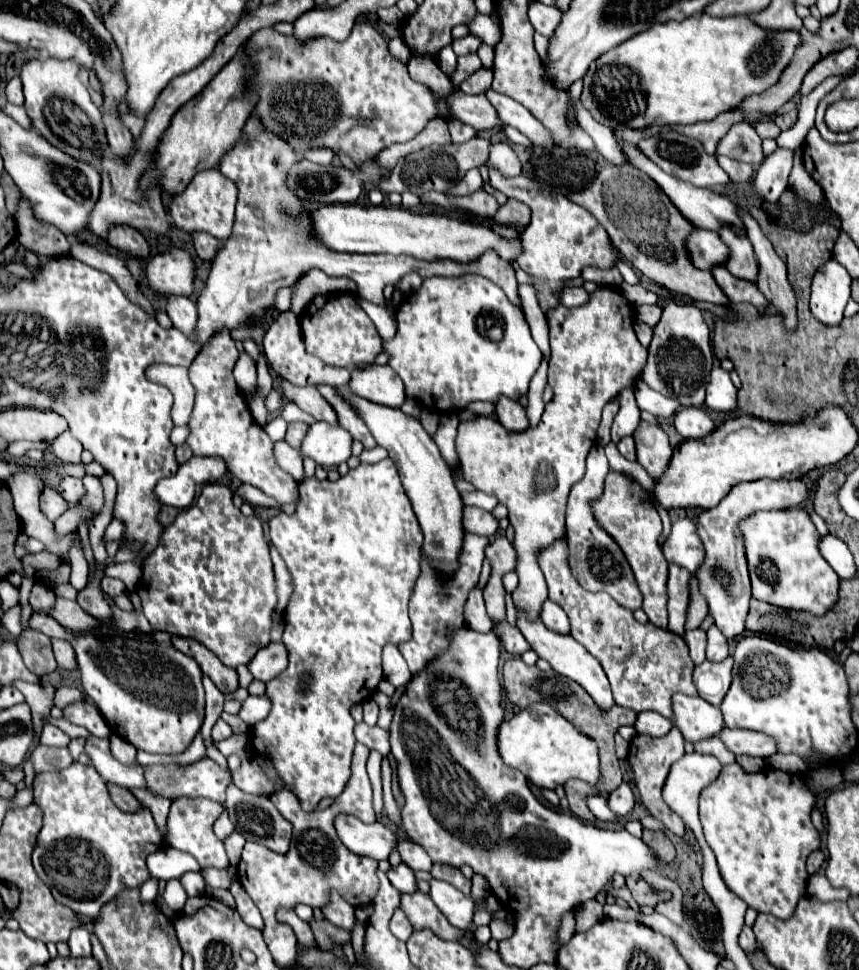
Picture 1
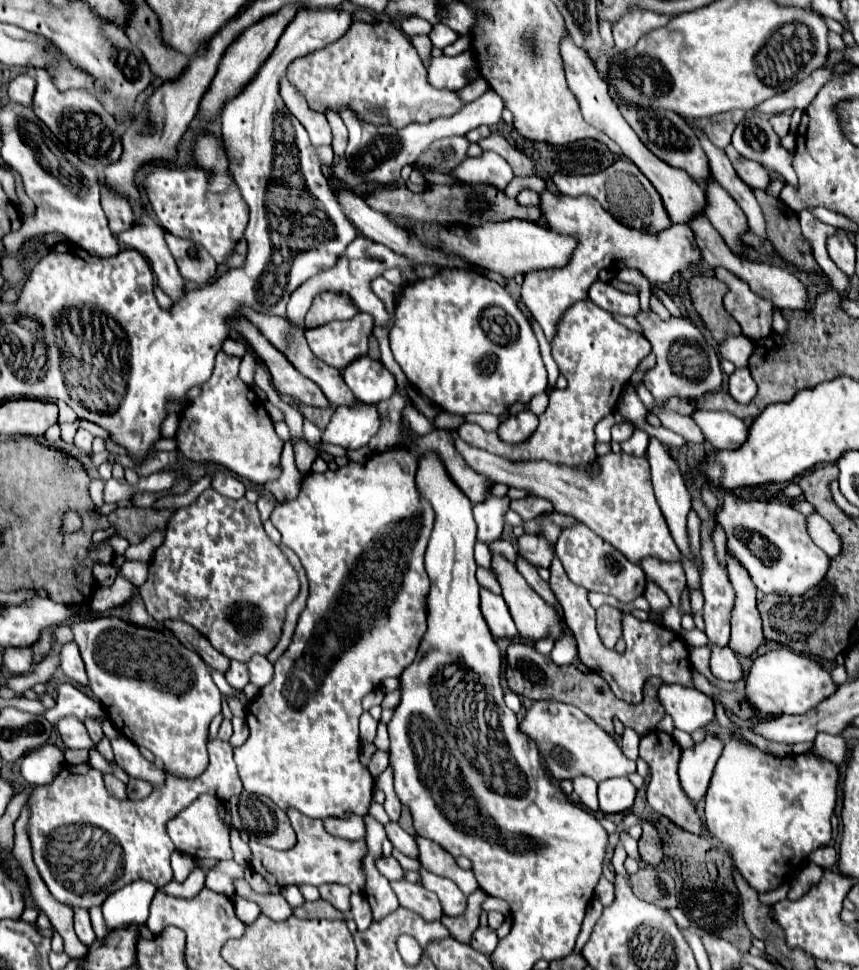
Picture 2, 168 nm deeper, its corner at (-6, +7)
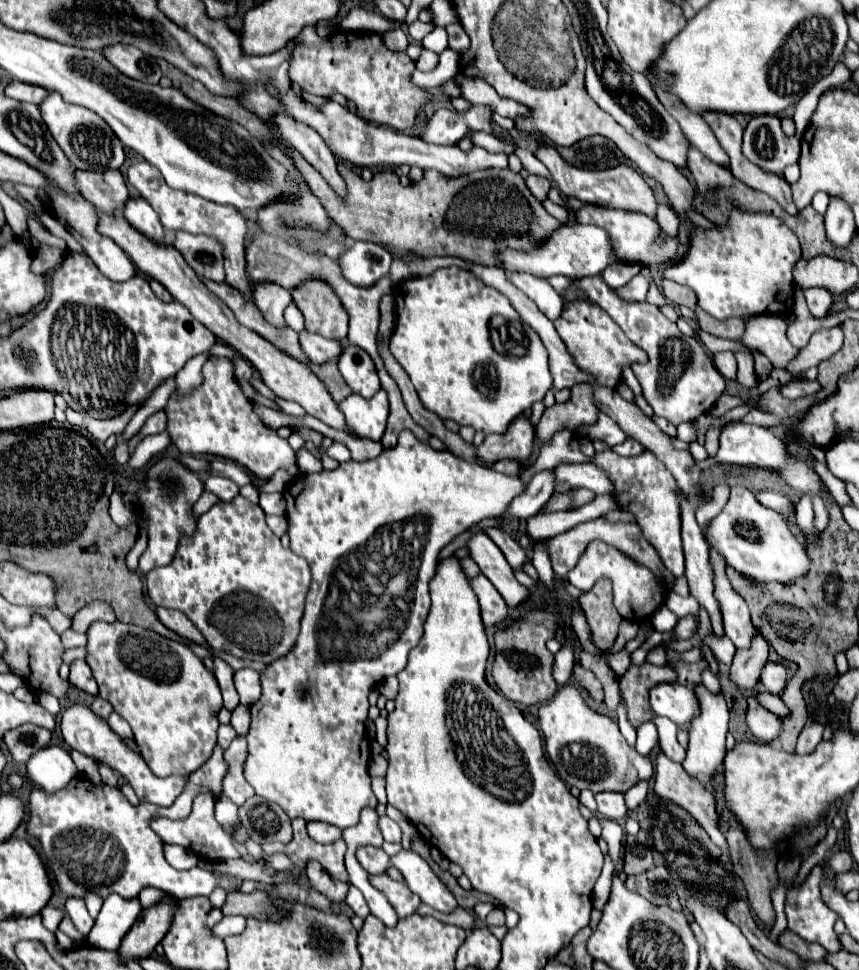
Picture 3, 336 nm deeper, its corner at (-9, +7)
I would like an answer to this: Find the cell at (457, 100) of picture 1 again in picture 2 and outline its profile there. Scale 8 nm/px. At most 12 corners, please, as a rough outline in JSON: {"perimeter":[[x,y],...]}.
{"perimeter":[[391,20],[287,68],[321,114],[403,128],[465,102]]}

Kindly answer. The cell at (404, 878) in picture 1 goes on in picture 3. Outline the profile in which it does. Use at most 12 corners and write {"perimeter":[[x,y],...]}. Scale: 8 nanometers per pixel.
{"perimeter":[[360,846],[356,858],[368,874],[384,874],[390,856],[376,846]]}

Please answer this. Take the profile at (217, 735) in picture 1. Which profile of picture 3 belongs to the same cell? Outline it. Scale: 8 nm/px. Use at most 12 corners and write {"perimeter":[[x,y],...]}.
{"perimeter":[[220,726],[218,746],[224,750],[236,738],[232,726]]}

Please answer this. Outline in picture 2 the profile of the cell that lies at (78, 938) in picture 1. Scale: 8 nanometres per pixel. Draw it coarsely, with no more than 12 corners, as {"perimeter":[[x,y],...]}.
{"perimeter":[[75,908],[75,932],[85,946],[95,942],[89,912]]}

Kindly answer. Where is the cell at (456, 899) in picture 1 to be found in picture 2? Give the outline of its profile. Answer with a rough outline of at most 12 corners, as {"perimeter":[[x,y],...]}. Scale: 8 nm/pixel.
{"perimeter":[[419,874],[423,886],[439,896],[447,916],[467,910],[467,896],[453,880]]}

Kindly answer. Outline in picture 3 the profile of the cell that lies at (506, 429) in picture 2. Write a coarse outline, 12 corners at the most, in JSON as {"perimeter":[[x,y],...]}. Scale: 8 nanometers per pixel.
{"perimeter":[[518,416],[506,434],[486,436],[476,464],[526,462],[534,452],[534,426]]}

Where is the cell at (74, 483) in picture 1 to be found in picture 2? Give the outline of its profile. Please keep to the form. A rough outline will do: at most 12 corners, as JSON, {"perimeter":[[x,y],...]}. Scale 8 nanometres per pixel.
{"perimeter":[[91,480],[87,492],[95,506],[103,506],[103,482]]}

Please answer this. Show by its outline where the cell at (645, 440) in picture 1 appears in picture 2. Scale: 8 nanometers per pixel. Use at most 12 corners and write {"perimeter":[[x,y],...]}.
{"perimeter":[[649,440],[653,488],[671,536],[689,556],[685,480],[667,446]]}

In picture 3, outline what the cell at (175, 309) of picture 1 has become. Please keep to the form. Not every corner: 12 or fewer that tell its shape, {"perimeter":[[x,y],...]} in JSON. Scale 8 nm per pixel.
{"perimeter":[[128,198],[124,216],[142,234],[164,240],[164,228],[144,198]]}

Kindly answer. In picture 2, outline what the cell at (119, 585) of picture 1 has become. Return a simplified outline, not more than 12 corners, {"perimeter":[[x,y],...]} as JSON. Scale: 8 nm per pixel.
{"perimeter":[[125,562],[121,576],[141,586],[147,578],[147,564]]}

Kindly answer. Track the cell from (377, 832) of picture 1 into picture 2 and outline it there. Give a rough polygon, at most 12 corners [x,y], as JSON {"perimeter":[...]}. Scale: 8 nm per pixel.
{"perimeter":[[363,816],[325,818],[325,830],[347,840],[365,840]]}

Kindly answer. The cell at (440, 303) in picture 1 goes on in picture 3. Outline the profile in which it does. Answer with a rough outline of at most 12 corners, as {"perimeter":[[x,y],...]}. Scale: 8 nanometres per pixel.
{"perimeter":[[452,266],[396,288],[390,352],[424,408],[504,434],[552,388],[502,292]]}

